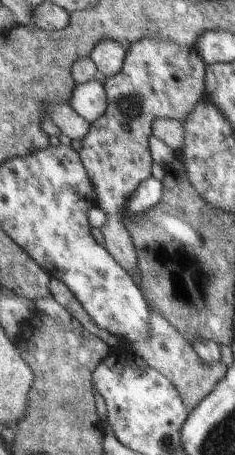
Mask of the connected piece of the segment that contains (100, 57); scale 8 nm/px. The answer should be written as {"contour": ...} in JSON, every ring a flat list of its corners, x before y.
{"contour":[[105,38,101,40,91,57,98,65,99,70,107,77,122,72,128,56,128,45,122,41]]}

